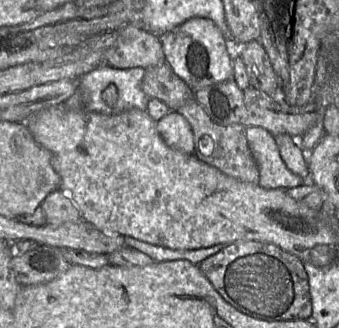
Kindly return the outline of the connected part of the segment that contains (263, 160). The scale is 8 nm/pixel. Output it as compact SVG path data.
M247 126L246 137L259 170L258 186L286 190L304 183L299 175L285 165L272 133L262 127Z

